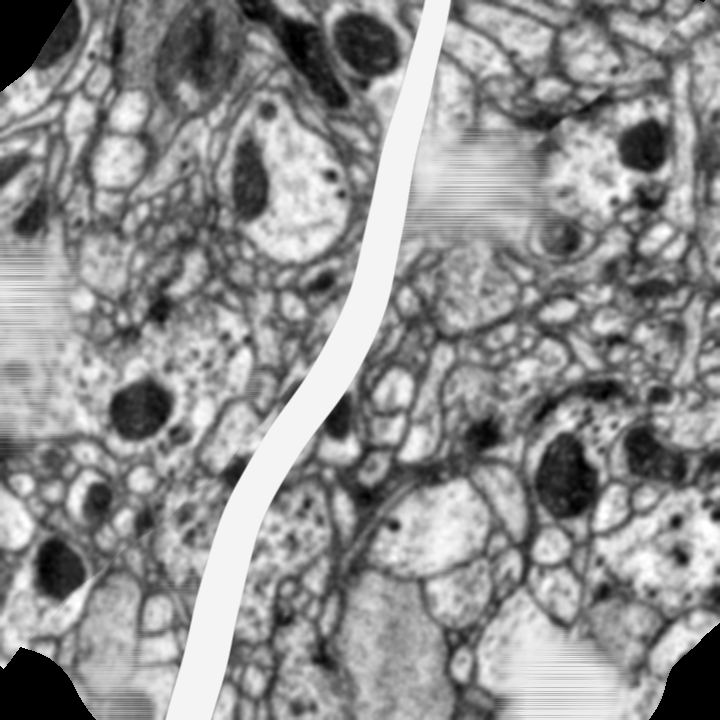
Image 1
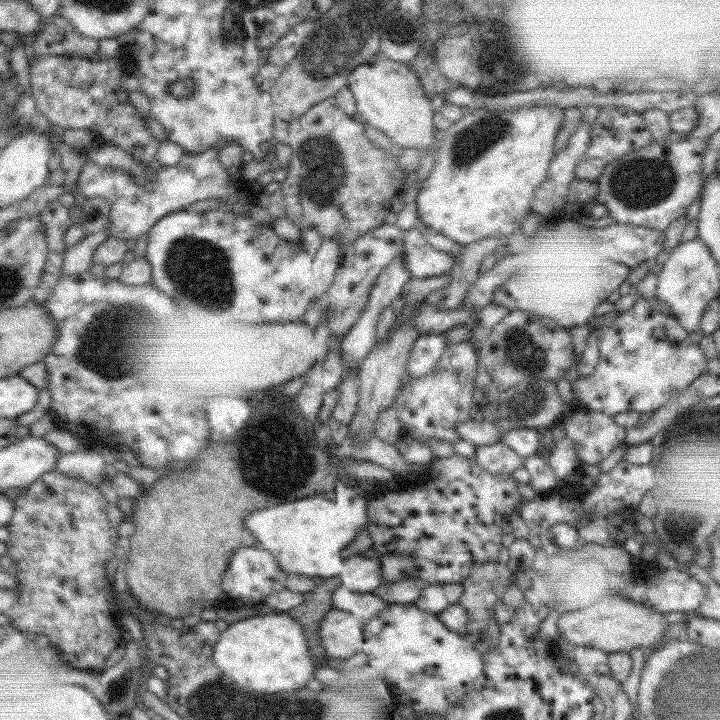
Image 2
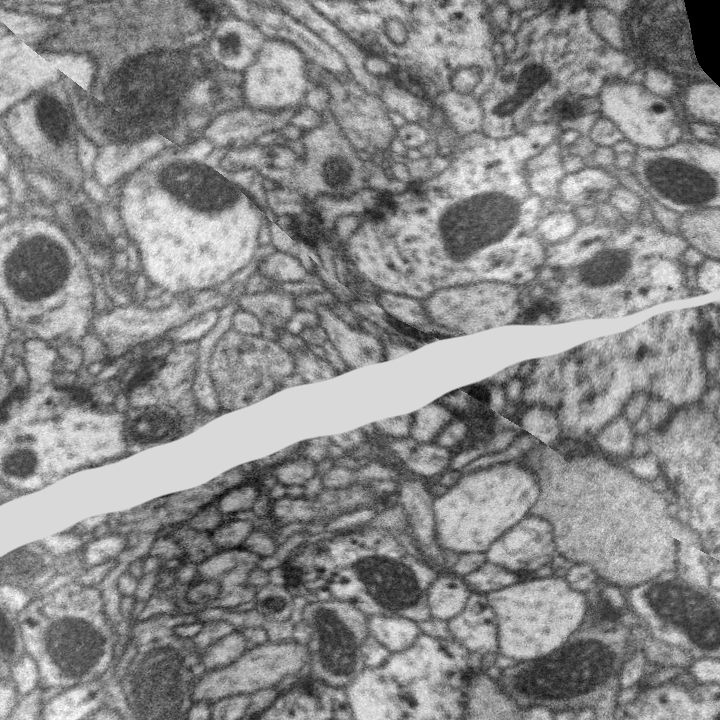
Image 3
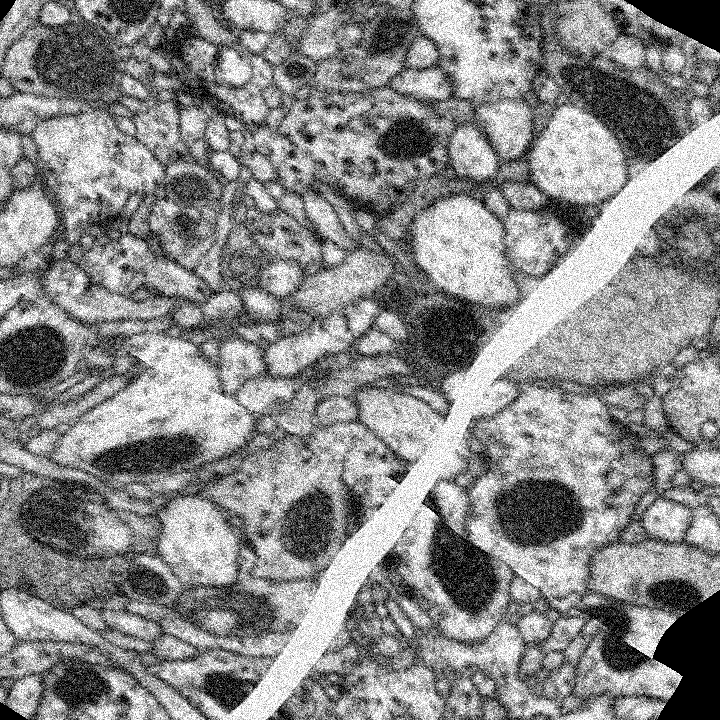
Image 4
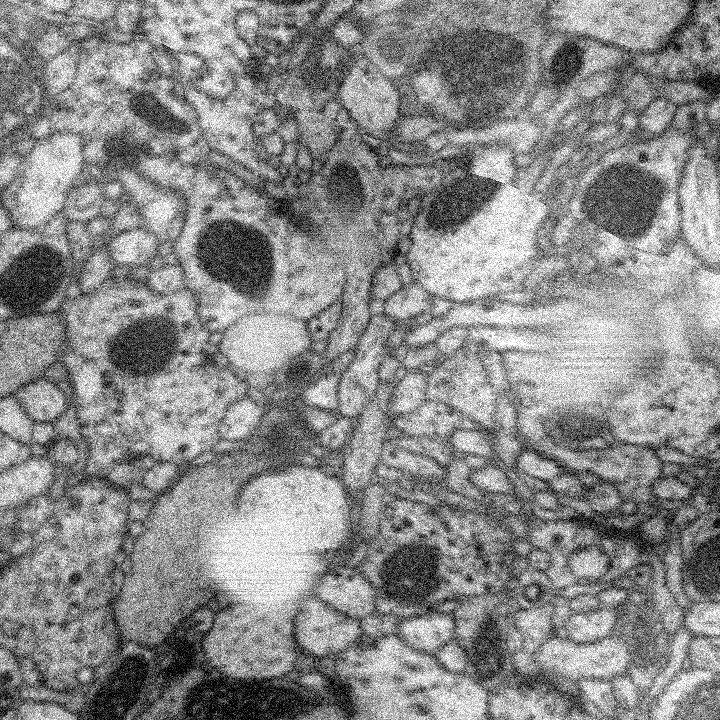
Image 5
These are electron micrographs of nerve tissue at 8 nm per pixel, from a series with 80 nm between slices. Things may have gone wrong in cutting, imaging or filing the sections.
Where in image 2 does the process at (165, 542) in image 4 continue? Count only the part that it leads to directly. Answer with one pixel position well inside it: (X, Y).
(389, 94)

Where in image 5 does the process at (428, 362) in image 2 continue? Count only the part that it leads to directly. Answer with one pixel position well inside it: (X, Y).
(411, 392)

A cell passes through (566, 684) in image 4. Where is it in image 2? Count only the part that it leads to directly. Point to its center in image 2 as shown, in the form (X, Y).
(56, 220)

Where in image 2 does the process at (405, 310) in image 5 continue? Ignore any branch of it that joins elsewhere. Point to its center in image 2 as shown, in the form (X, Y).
(424, 262)

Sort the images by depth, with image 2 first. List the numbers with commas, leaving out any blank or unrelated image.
2, 4, 5, 3, 1

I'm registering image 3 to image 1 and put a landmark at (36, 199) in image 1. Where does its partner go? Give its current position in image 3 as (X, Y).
(349, 27)

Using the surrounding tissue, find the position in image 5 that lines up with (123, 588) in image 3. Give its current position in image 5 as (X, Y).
(656, 529)

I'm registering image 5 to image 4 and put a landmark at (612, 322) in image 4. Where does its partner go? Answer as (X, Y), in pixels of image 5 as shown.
(194, 541)

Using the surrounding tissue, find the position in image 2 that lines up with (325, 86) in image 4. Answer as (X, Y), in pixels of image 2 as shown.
(491, 562)

